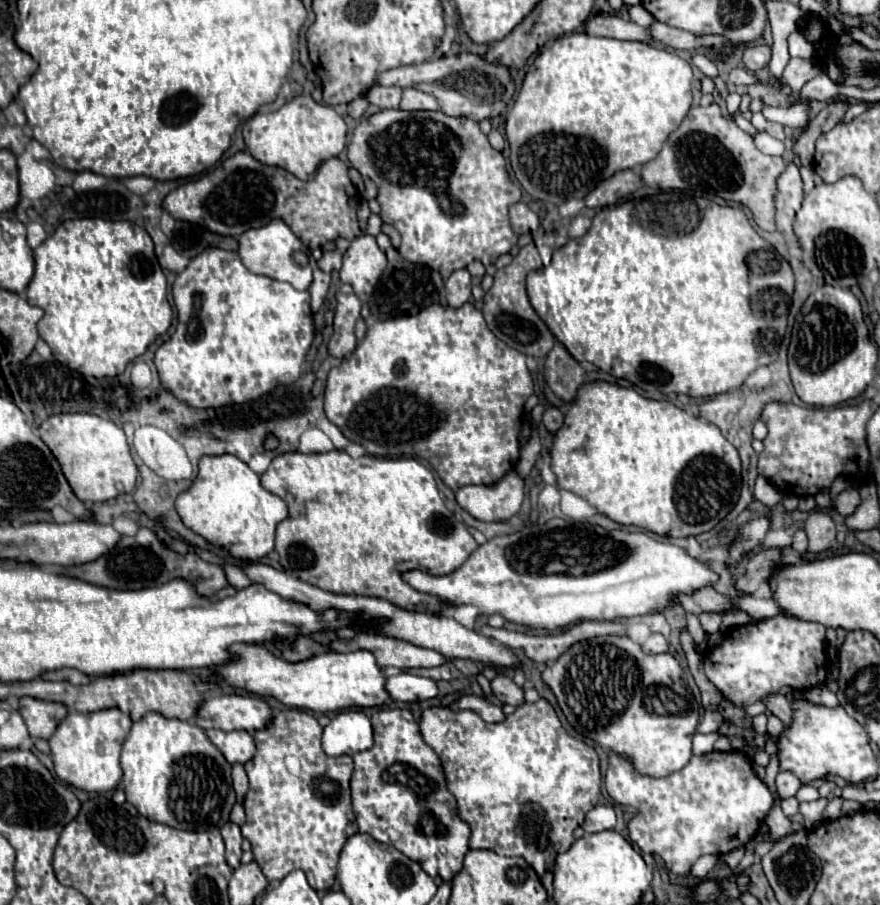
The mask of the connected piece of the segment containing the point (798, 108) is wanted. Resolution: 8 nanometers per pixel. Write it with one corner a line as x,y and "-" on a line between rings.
806,100
794,102
786,108
774,108
774,106
764,108
764,116
768,120
780,122
780,124
790,126
790,128
800,128
800,130
804,130
810,124
810,112
812,112
812,106

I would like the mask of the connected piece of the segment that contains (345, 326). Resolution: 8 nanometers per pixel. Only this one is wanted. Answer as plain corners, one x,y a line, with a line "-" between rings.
342,284
336,292
336,316
334,316
334,334
328,342
328,354
334,358
346,358
356,348
356,336
354,326
360,318
362,302
354,294
352,286

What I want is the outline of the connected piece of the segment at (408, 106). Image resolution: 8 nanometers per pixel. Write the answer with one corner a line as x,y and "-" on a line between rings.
404,88
404,94
402,94
402,100
400,100
400,110
438,110
438,104
436,104
436,98
434,96
428,96
420,90
414,90
414,88

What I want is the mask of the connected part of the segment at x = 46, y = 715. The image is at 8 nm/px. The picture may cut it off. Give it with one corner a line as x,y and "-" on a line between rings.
24,696
20,698
20,714
24,716
32,738
48,740
54,734
58,722
66,716
66,708
62,704
52,704

